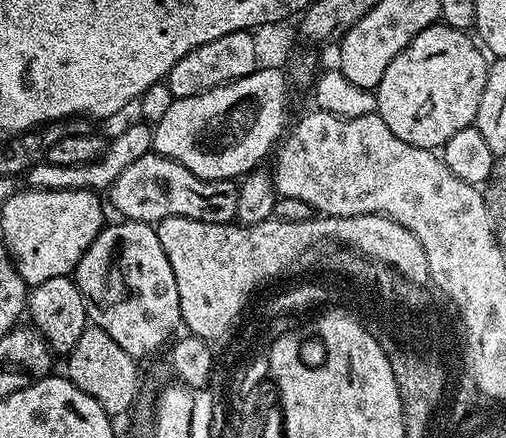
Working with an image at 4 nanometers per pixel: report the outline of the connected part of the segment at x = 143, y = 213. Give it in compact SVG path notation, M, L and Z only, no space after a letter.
M155 151L130 163L122 175L106 191L106 201L120 212L125 221L159 223L167 217L198 219L202 223L227 225L238 211L240 191L235 180L207 181L196 177L182 163L172 161Z

